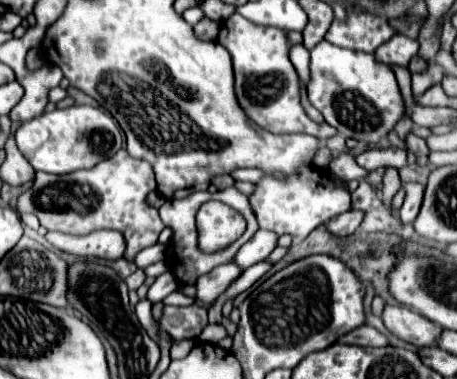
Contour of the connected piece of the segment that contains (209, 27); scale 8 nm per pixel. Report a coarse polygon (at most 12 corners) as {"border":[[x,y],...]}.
{"border":[[204,18],[194,26],[200,40],[216,40],[220,24]]}

